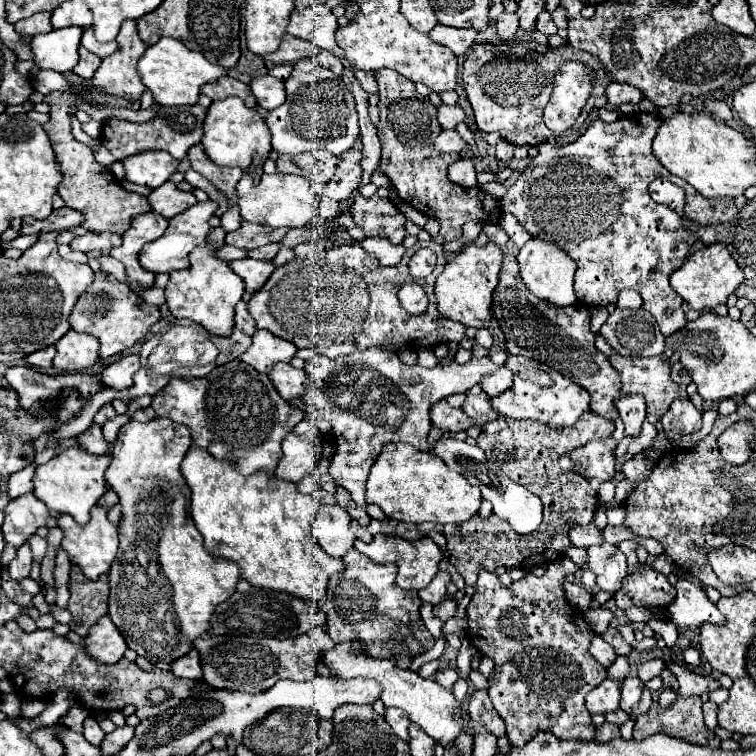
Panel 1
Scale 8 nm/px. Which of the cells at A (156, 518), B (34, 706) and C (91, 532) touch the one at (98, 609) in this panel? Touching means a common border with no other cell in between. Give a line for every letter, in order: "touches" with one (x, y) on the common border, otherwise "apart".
A: touches (109, 593)
B: apart
C: touches (84, 574)

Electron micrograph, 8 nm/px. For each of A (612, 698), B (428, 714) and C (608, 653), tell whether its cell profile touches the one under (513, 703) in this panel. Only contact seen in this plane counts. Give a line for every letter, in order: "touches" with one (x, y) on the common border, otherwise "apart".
A: touches (588, 692)
B: apart
C: touches (592, 655)

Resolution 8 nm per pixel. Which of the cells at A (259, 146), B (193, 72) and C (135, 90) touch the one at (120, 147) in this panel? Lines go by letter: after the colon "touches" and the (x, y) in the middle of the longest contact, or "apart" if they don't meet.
A: touches (204, 122)
B: touches (179, 104)
C: apart

